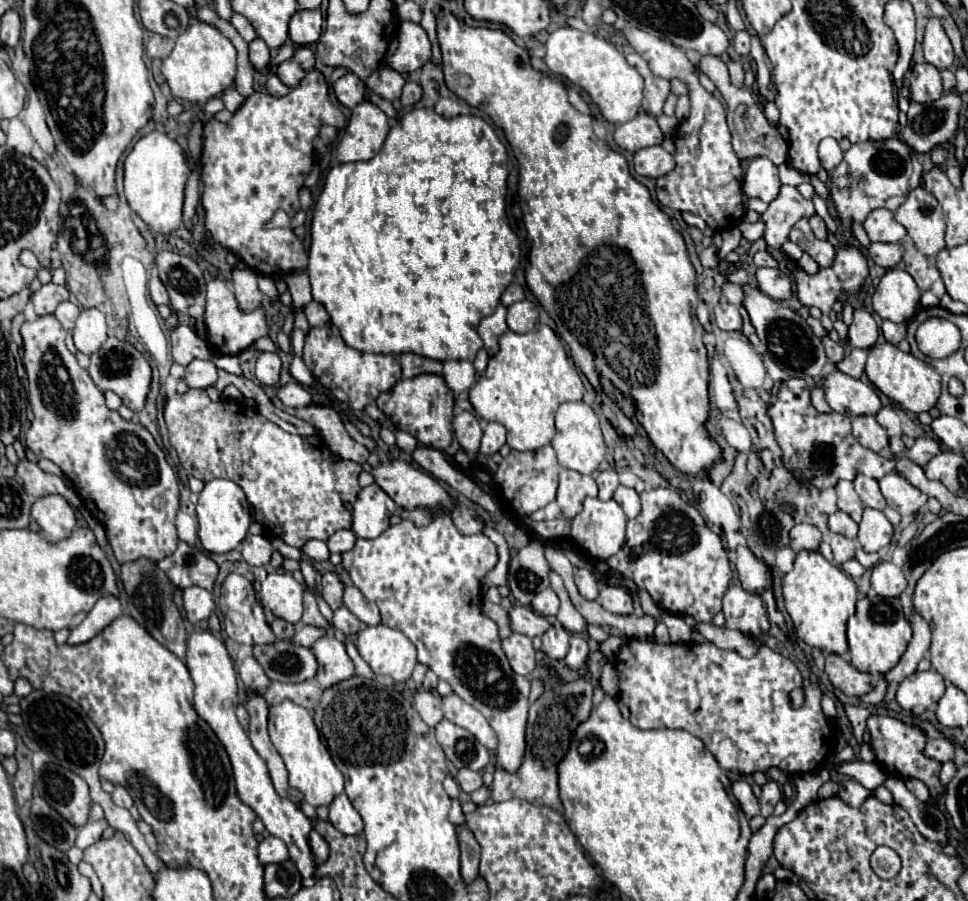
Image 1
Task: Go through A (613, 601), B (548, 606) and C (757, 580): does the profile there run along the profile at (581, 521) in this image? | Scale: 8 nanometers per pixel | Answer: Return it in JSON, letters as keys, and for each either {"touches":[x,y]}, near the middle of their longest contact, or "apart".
{"A":"apart","B":"apart","C":"apart"}

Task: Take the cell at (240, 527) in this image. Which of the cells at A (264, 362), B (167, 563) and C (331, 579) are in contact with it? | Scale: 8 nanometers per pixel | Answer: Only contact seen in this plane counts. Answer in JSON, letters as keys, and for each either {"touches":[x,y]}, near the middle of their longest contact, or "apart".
{"A":"apart","B":{"touches":[204,550]},"C":"apart"}

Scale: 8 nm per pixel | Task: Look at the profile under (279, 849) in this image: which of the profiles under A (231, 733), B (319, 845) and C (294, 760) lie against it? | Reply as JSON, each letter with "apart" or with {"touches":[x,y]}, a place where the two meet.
{"A":{"touches":[284,843]},"B":"apart","C":"apart"}

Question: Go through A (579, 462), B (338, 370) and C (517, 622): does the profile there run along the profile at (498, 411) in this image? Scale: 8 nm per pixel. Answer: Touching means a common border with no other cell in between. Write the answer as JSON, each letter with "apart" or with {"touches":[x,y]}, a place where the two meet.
{"A":{"touches":[556,412]},"B":"apart","C":"apart"}

